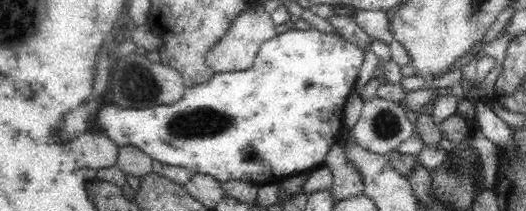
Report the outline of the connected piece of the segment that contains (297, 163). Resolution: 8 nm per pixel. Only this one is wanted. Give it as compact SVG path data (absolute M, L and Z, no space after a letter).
M293 29L266 41L251 69L216 73L205 83L186 88L183 97L173 105L147 109L123 109L113 103L103 105L97 121L118 148L135 146L161 164L206 175L219 184L244 181L257 187L279 186L283 179L322 165L327 151L338 143L345 126L345 101L354 89L363 59L363 52L339 35Z

